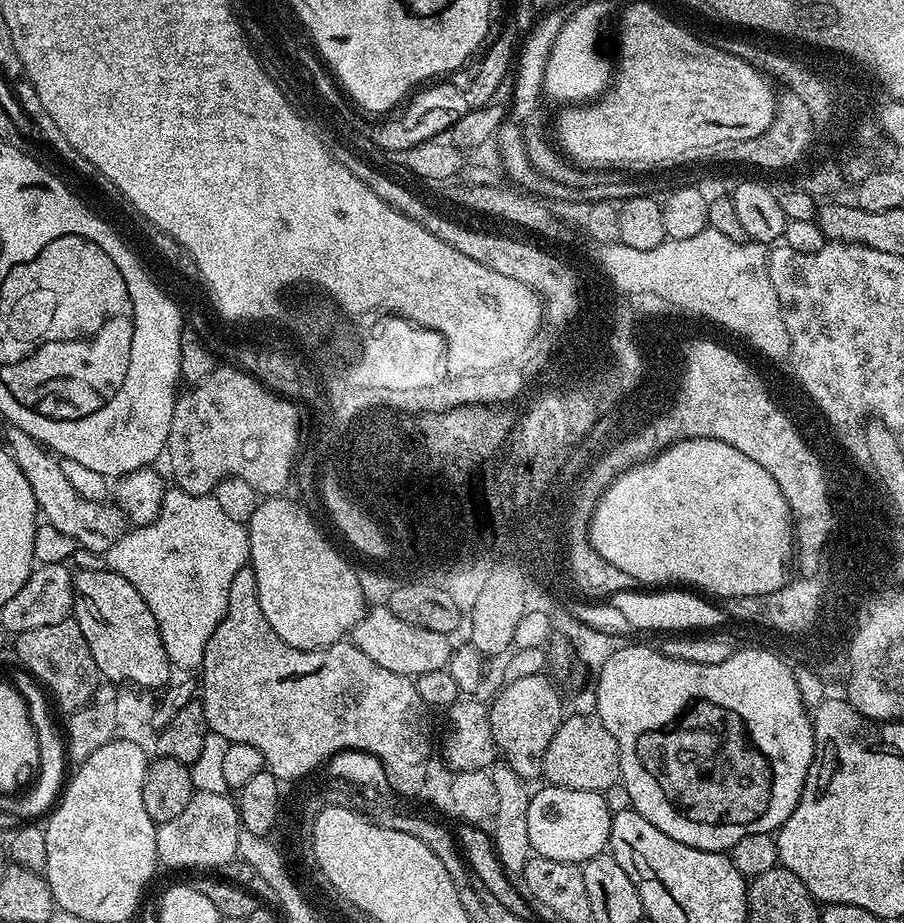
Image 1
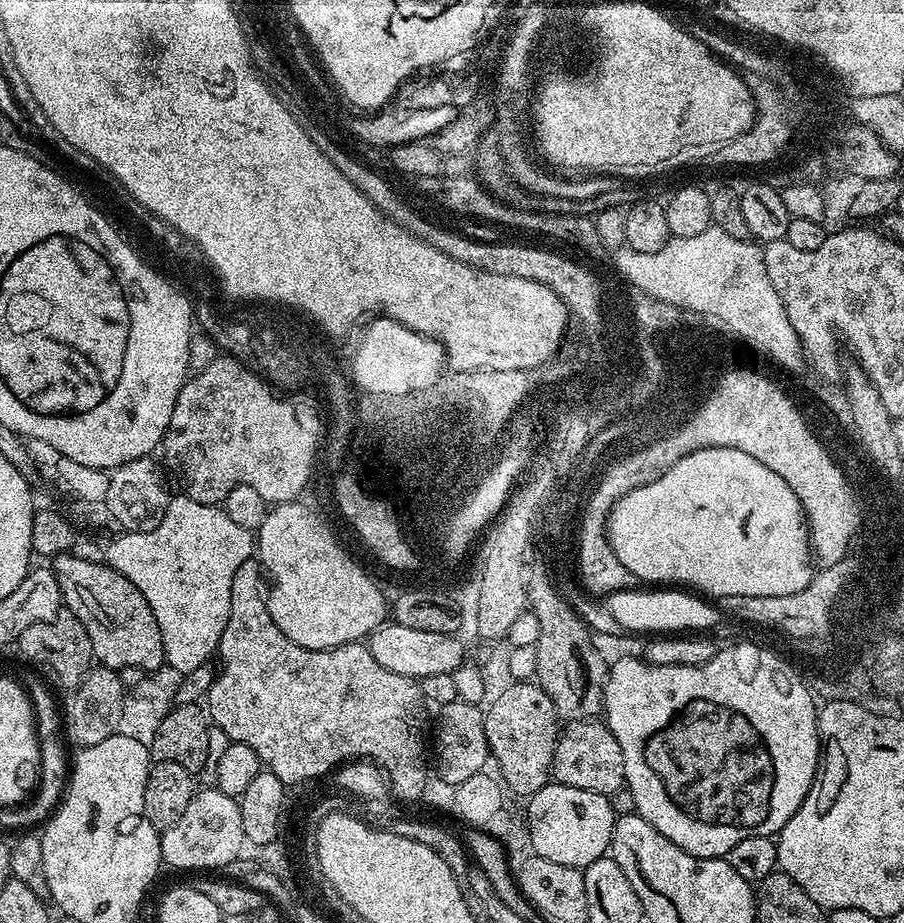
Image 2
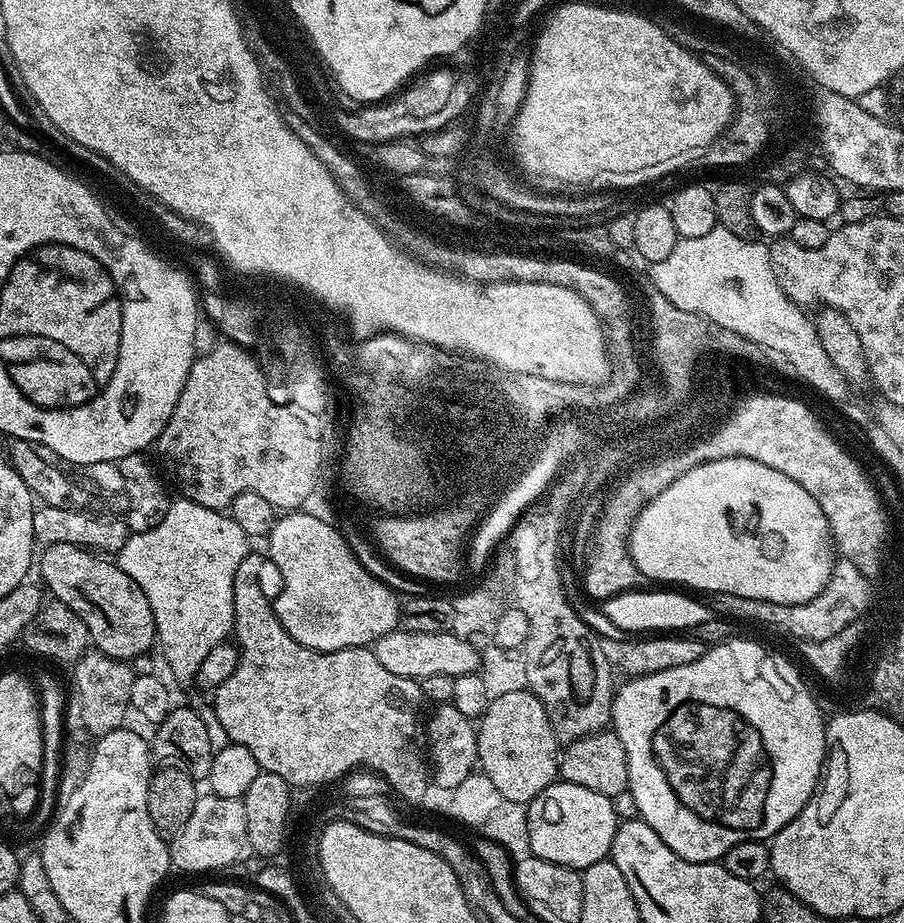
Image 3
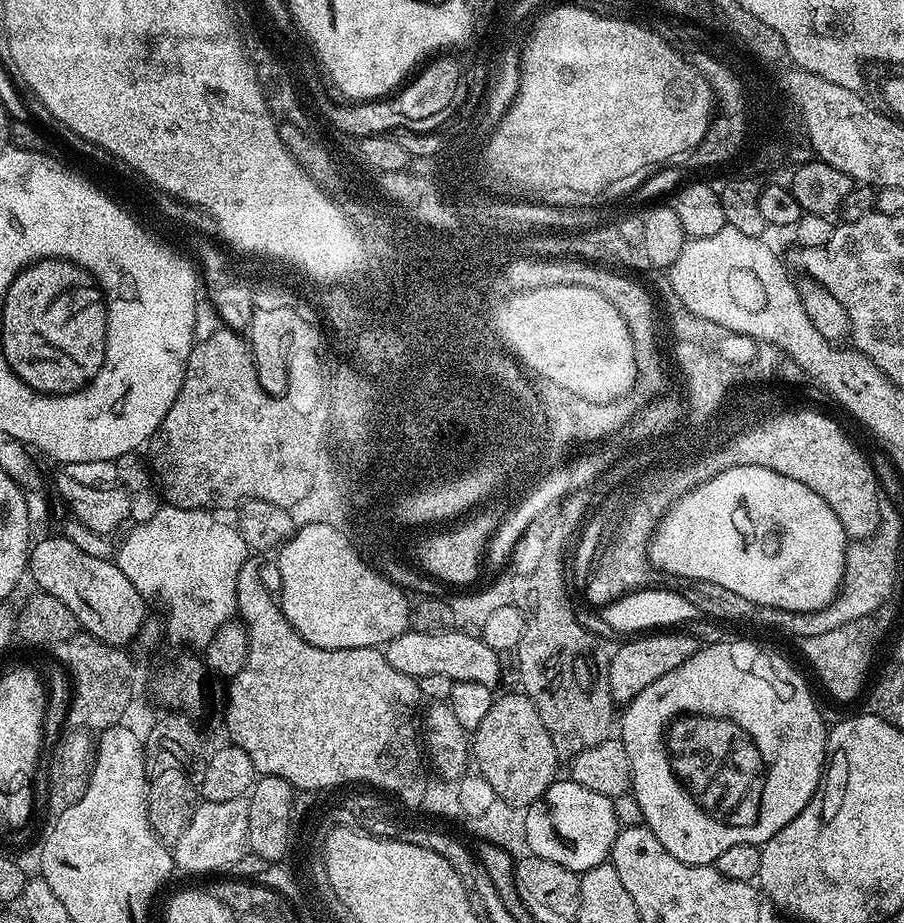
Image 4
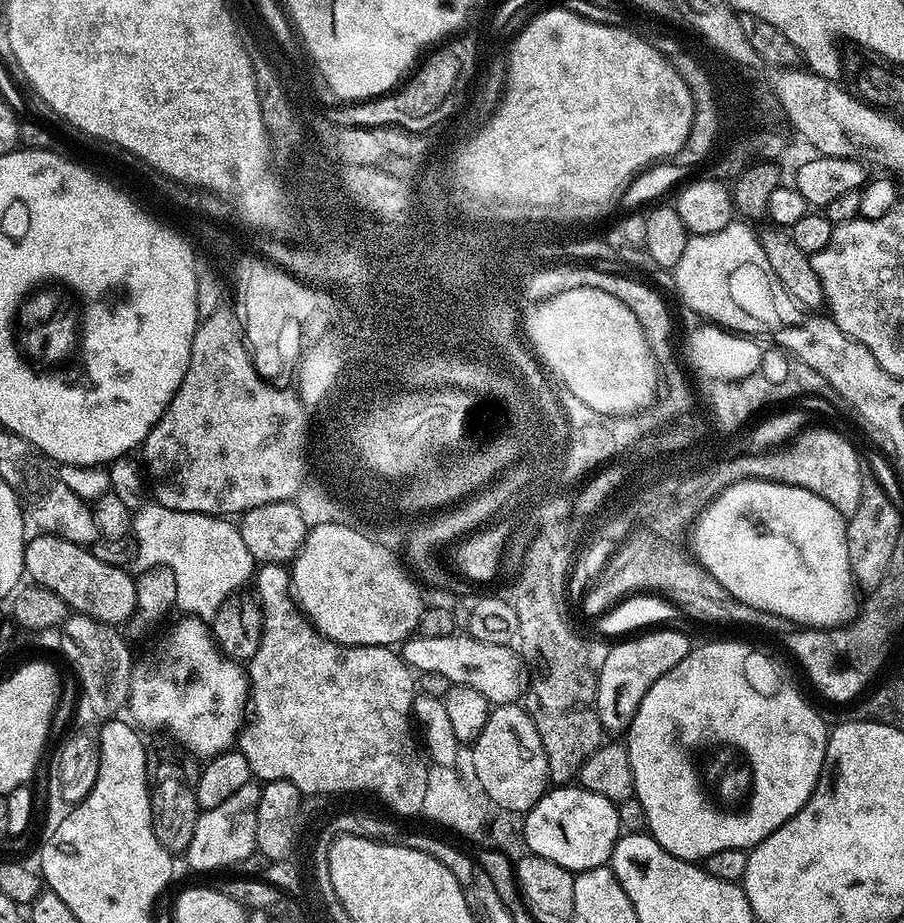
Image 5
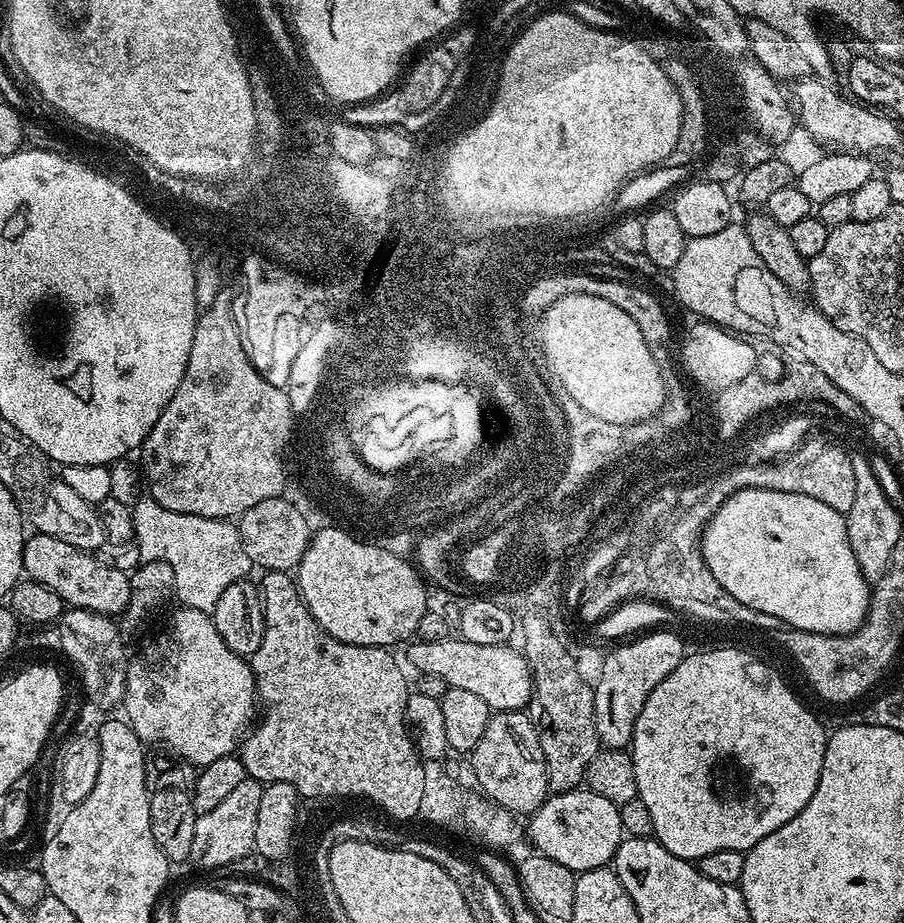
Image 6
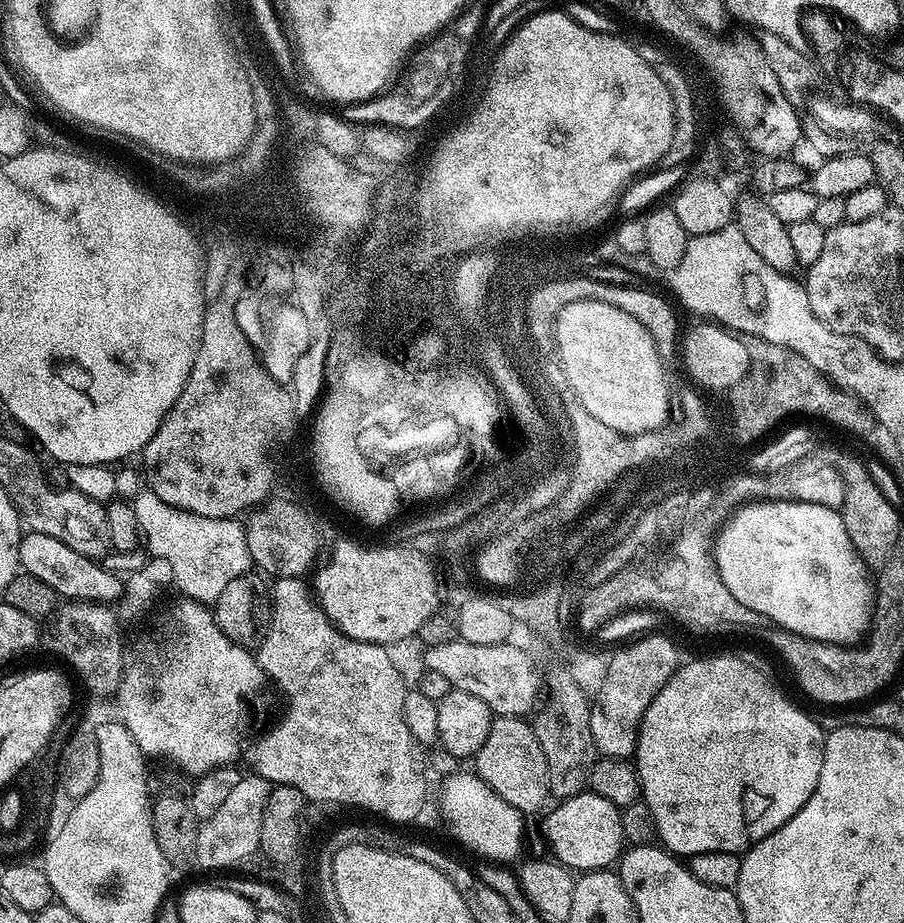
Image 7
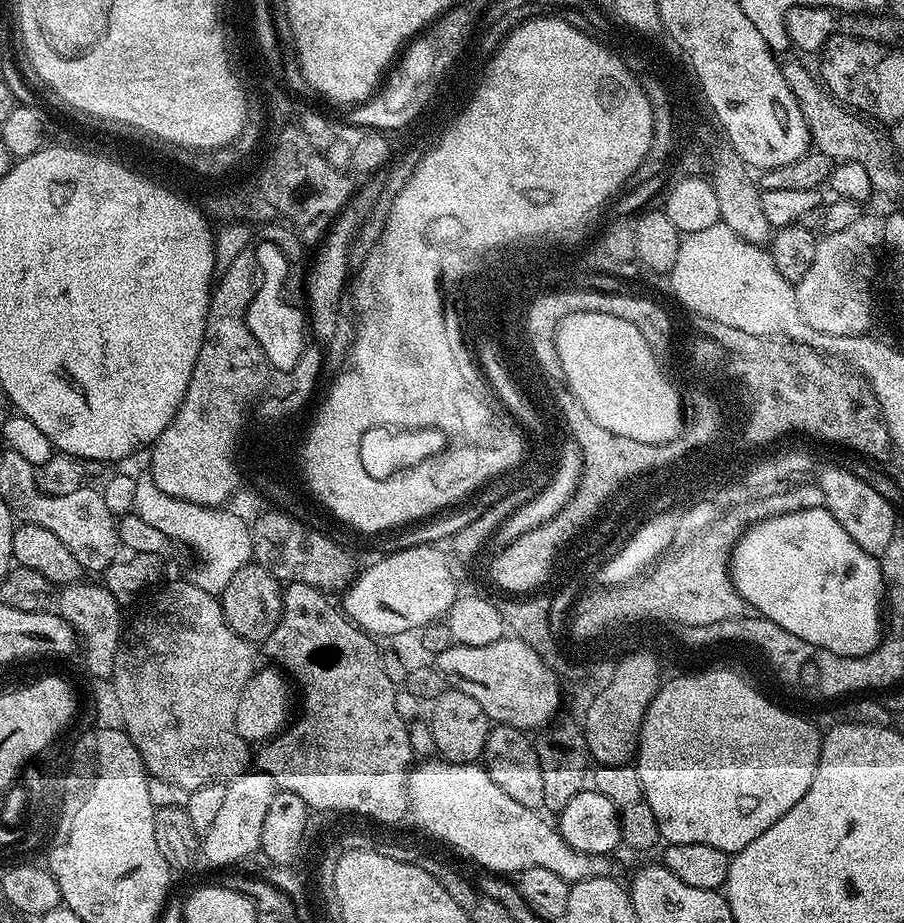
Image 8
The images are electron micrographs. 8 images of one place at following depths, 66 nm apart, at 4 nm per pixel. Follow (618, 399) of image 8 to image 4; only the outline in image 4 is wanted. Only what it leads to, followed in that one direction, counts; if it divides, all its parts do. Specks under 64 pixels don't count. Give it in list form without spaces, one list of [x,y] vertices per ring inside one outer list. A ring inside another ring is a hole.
[[[542,286],[538,290],[517,291],[510,296],[513,303],[502,306],[498,313],[498,327],[500,327],[500,342],[504,348],[508,347],[518,359],[521,360],[523,367],[530,373],[533,368],[540,368],[540,373],[546,376],[554,377],[557,382],[566,385],[571,393],[576,394],[578,398],[588,399],[591,403],[608,403],[612,399],[618,398],[627,390],[628,385],[633,385],[635,378],[635,362],[633,346],[630,341],[627,325],[624,319],[620,317],[617,310],[602,294],[590,290],[586,286]]]

